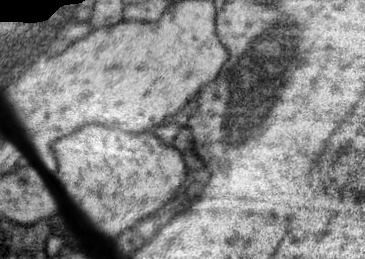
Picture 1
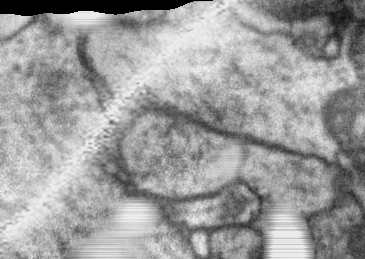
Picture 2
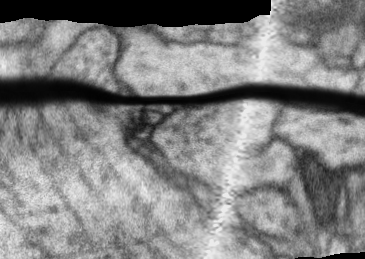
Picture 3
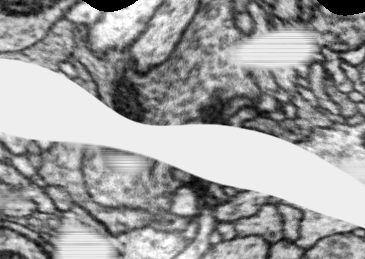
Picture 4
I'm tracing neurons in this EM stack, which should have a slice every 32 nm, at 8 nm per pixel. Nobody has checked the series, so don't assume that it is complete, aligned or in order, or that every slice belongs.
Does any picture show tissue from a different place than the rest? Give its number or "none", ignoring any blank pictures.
4

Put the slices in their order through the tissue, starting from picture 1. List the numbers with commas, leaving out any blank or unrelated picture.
1, 3, 2

